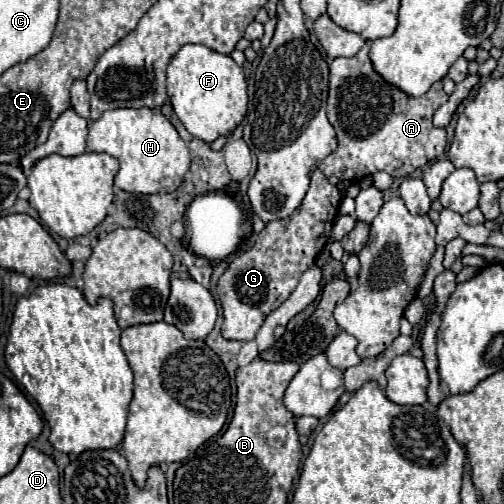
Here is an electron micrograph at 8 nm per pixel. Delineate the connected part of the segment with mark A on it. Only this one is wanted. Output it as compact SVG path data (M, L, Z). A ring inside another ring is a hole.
M366 41L366 45L358 51L358 55L354 57L338 57L332 61L330 65L330 91L328 91L328 119L338 135L338 149L334 153L330 153L320 165L318 169L330 177L336 175L342 181L360 181L366 175L372 175L376 171L386 171L388 175L396 177L396 179L404 179L412 173L416 173L418 169L422 169L424 165L428 165L430 161L438 159L446 145L446 129L442 127L434 127L432 125L432 115L434 111L448 101L448 95L442 91L442 83L434 83L430 87L428 93L420 95L420 97L410 97L406 95L402 89L394 87L392 83L384 81L380 77L380 73L376 73L372 61L370 61L370 45L372 41Z

